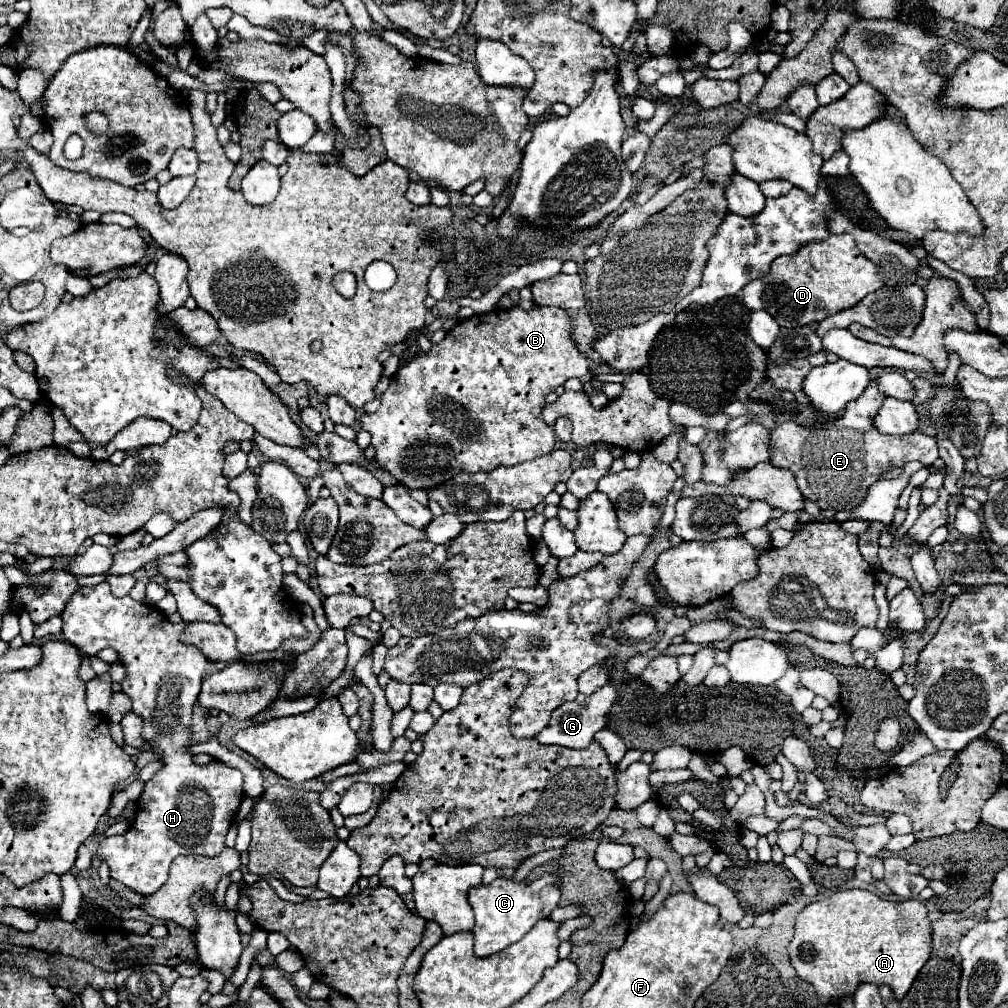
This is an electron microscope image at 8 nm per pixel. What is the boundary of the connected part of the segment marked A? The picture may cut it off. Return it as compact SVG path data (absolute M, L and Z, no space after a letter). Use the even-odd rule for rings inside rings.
M863 889L837 891L821 901L809 903L797 915L795 937L789 943L789 957L797 975L815 987L821 1003L839 1003L843 997L851 997L861 983L873 983L877 987L889 985L895 999L901 1001L921 967L931 957L931 927L927 907L915 899L887 901Z

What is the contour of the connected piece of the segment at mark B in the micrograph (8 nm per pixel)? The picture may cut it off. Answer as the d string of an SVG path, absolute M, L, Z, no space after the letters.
M511 307L511 309L495 309L491 313L483 315L473 315L471 319L459 321L455 327L451 327L445 333L445 339L437 345L431 345L429 351L419 353L415 359L409 363L401 365L395 377L391 379L389 389L381 397L381 407L375 413L363 413L359 419L359 427L365 429L371 435L371 445L375 447L375 463L389 471L401 485L405 483L407 489L435 489L443 485L445 481L453 479L459 473L479 473L479 471L493 471L499 465L517 465L525 461L533 461L541 455L547 455L555 449L555 431L541 419L541 411L545 407L545 397L555 391L555 387L563 385L571 377L583 377L589 371L587 367L587 357L577 351L573 339L571 339L571 321L565 311L557 307L533 307L529 311L523 311L521 307Z

